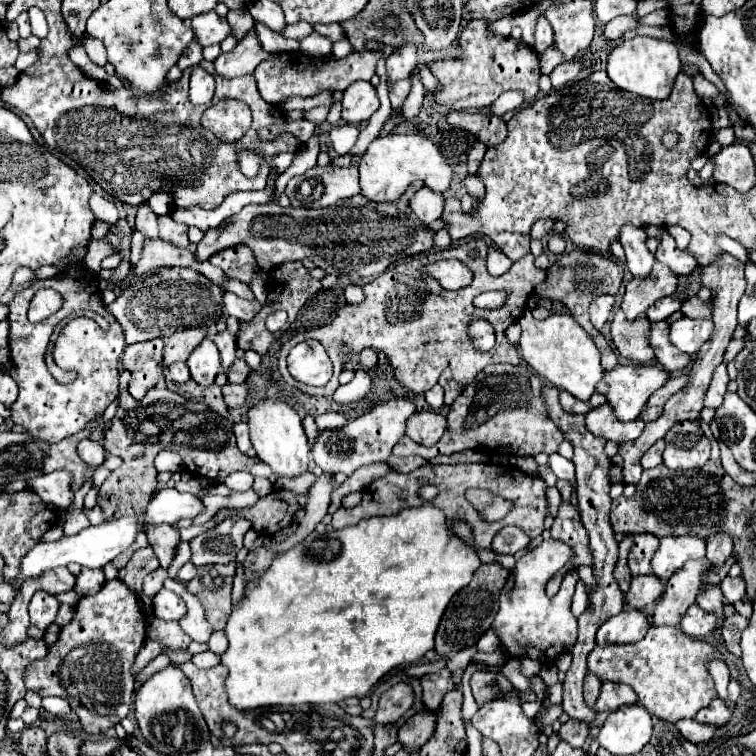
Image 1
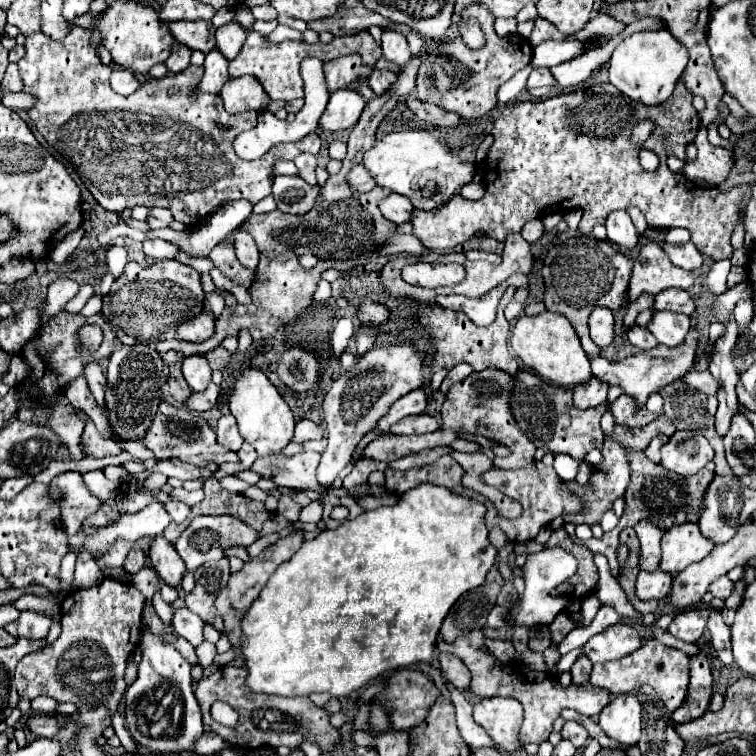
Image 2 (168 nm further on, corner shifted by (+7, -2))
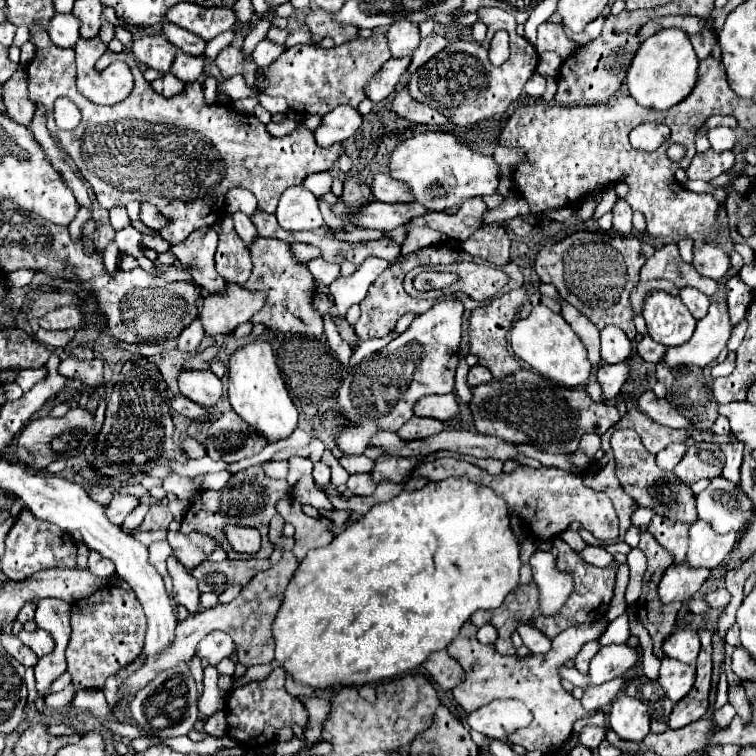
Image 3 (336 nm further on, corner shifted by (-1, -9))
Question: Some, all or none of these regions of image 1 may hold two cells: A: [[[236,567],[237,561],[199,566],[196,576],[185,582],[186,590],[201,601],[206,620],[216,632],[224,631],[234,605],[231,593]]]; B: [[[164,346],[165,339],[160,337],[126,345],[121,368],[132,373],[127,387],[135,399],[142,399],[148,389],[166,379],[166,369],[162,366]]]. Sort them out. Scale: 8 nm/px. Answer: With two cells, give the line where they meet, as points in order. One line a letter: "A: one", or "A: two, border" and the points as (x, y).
A: one
B: one

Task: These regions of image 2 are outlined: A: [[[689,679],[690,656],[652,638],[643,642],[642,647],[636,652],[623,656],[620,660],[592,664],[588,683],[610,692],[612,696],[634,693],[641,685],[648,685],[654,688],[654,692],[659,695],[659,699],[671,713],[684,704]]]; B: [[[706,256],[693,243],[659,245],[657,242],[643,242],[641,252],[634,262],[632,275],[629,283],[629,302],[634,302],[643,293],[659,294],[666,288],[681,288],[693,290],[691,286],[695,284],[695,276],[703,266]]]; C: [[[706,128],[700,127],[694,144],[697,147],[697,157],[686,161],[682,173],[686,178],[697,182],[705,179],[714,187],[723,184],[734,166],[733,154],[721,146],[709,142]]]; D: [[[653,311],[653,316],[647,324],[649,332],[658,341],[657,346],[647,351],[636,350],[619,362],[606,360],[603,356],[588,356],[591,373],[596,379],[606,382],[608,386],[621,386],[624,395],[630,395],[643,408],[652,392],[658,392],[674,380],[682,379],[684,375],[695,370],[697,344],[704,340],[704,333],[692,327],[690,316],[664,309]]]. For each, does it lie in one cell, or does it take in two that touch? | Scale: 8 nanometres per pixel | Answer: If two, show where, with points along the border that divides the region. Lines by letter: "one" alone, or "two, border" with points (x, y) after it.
A: one
B: two, border (662, 245), (662, 249), (675, 264), (697, 272)
C: one
D: two, border (692, 327), (680, 343), (675, 346), (657, 343)

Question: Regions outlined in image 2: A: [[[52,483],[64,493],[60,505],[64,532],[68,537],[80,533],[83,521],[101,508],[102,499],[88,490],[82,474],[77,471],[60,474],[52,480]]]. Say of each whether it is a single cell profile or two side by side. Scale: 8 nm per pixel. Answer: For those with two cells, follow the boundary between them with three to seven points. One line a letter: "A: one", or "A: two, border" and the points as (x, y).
A: one

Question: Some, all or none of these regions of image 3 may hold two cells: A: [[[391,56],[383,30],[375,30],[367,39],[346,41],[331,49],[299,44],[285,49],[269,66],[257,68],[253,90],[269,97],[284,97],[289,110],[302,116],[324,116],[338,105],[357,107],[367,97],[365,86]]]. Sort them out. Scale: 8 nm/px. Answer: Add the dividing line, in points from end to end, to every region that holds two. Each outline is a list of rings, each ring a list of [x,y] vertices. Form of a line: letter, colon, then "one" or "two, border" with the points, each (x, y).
A: one

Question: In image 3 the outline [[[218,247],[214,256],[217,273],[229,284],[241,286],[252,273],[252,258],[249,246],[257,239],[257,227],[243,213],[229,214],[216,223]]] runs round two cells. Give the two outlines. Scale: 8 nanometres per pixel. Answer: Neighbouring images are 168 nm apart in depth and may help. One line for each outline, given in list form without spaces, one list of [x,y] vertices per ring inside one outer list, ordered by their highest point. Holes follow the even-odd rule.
[[[235,213],[232,215],[232,218],[235,231],[237,231],[239,238],[249,248],[250,244],[252,244],[258,237],[257,227],[255,227],[250,217],[243,213]]]
[[[229,214],[216,223],[214,229],[218,233],[218,247],[214,256],[217,273],[227,279],[229,284],[241,286],[252,273],[250,249],[239,238]]]

